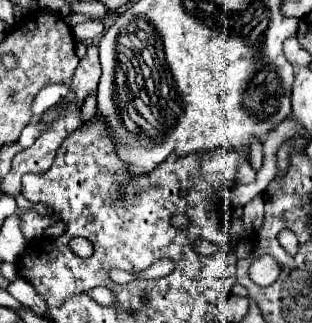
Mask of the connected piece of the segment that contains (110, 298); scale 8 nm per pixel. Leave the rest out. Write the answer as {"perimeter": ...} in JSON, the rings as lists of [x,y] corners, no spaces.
{"perimeter":[[[96,287],[90,290],[88,294],[100,305],[108,307],[116,304],[114,293],[106,287]]]}

